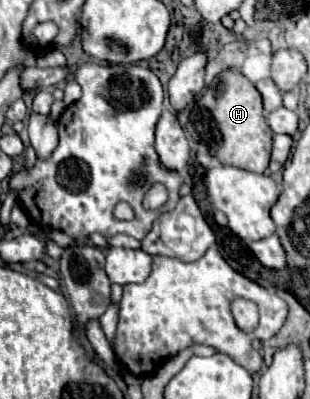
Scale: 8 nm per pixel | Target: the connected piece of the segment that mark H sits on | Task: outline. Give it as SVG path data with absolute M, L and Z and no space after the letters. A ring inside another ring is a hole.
M227 70L221 72L205 90L205 94L195 102L191 114L189 114L189 124L187 124L189 134L205 144L213 156L221 164L237 166L243 170L251 172L265 172L269 166L269 156L271 156L271 138L273 132L267 126L263 118L263 104L261 104L261 94L257 88L237 70ZM217 128L217 130L213 130ZM219 132L221 138L217 138Z

